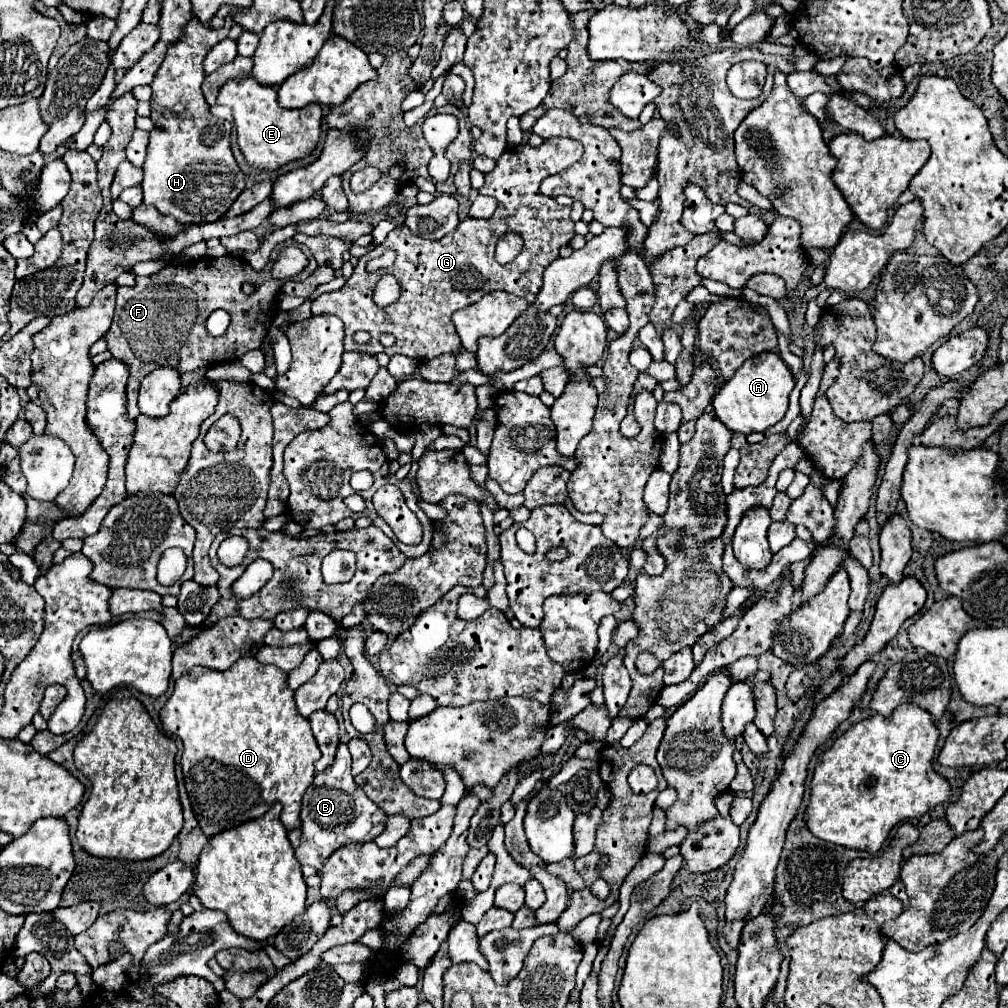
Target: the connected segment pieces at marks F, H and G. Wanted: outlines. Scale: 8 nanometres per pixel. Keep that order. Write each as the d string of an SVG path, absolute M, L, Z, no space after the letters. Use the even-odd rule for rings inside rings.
M280 247L275 248L263 271L251 269L251 265L241 257L223 255L219 259L205 257L205 261L189 261L183 265L165 265L159 273L149 277L135 277L133 287L117 289L117 307L111 329L105 333L107 349L115 359L123 359L129 367L129 383L127 383L127 413L129 417L139 417L137 407L137 391L141 379L159 367L173 367L179 373L195 371L197 367L211 367L213 363L235 361L251 351L259 349L265 335L267 325L271 327L271 303L273 315L277 311L279 293L283 281L271 277L272 260L277 259ZM245 281L255 281L257 291L253 295L245 295L241 285ZM213 309L225 309L231 315L231 325L225 335L211 337L205 329L205 321Z
M229 15L219 31L193 17L181 41L167 49L165 61L151 83L151 121L155 129L149 133L147 159L143 165L143 203L155 205L159 213L171 215L179 223L213 223L221 219L245 189L245 175L229 147L233 125L213 117L201 93L201 83L205 79L203 59L213 45L227 37L229 27L233 27Z
M553 137L553 139L543 141L539 147L531 147L531 145L507 147L505 153L497 159L495 169L491 173L487 173L485 185L479 191L479 193L487 193L487 195L495 195L497 197L499 205L497 205L497 211L493 213L493 217L489 217L489 219L473 219L473 217L463 219L459 223L459 227L455 231L451 231L449 235L445 235L441 241L421 239L421 237L413 235L407 229L407 225L397 225L387 235L387 239L381 245L377 245L375 249L371 249L367 255L363 255L359 259L359 263L357 263L353 275L347 279L345 287L341 287L339 291L333 291L333 293L323 293L323 295L319 295L311 303L313 315L331 313L331 315L337 315L345 323L345 349L347 351L363 351L363 353L371 353L371 355L387 353L389 357L393 357L393 355L407 355L411 359L417 359L419 363L431 361L433 357L439 357L443 353L457 353L461 349L461 341L459 341L459 335L455 331L455 325L451 323L451 315L457 309L473 305L485 293L491 293L491 291L497 291L497 289L507 291L507 293L517 295L517 297L525 297L527 293L539 293L539 289L543 285L543 271L545 271L545 267L551 261L555 261L559 257L559 249L563 245L567 245L575 237L573 221L569 217L571 207L563 207L553 197L543 195L539 191L539 185L541 185L541 181L545 177L571 167L575 161L581 159L581 155L583 155L583 145L579 145L579 141L569 139L569 137L557 137L557 139ZM509 231L521 235L523 249L521 249L521 255L517 255L511 263L501 265L495 259L495 247L497 247L499 237L509 233ZM387 247L393 247L393 251L397 255L395 263L391 267L387 267L387 269L379 269L375 273L367 273L365 271L367 261L373 259L373 257L381 257ZM385 273L391 273L391 275L395 275L399 279L399 283L401 283L401 297L399 297L397 305L389 305L385 309L379 309L373 303L373 287L379 281L379 277L385 275ZM357 331L367 331L371 335L371 341L365 343L365 345L355 343L353 335ZM385 331L395 335L395 339L397 339L397 343L393 347L387 347L387 349L379 343L379 335L385 333Z

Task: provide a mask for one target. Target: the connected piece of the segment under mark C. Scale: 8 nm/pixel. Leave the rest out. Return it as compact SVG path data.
M899 705L891 717L871 715L859 723L853 723L833 745L819 755L819 761L811 779L811 801L805 811L807 829L829 843L877 853L889 831L905 819L921 817L929 807L935 807L949 799L951 789L947 779L933 771L933 757L939 739L939 731L929 713L917 709L917 705Z

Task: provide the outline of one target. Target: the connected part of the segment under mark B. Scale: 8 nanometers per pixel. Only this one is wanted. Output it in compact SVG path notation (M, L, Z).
M339 743L335 761L325 771L317 773L313 783L303 795L301 809L301 843L295 849L295 857L301 865L321 869L323 861L339 847L347 843L373 841L385 829L387 815L359 789L351 775L351 753L345 743Z

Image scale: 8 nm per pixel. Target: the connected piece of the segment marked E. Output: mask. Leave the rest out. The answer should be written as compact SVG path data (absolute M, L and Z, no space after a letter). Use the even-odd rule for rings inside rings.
M247 77L239 83L225 83L219 89L217 103L233 109L241 153L257 171L277 171L291 161L309 157L317 149L323 117L319 105L307 105L305 109L283 109L277 105L277 89L257 85L253 77Z

